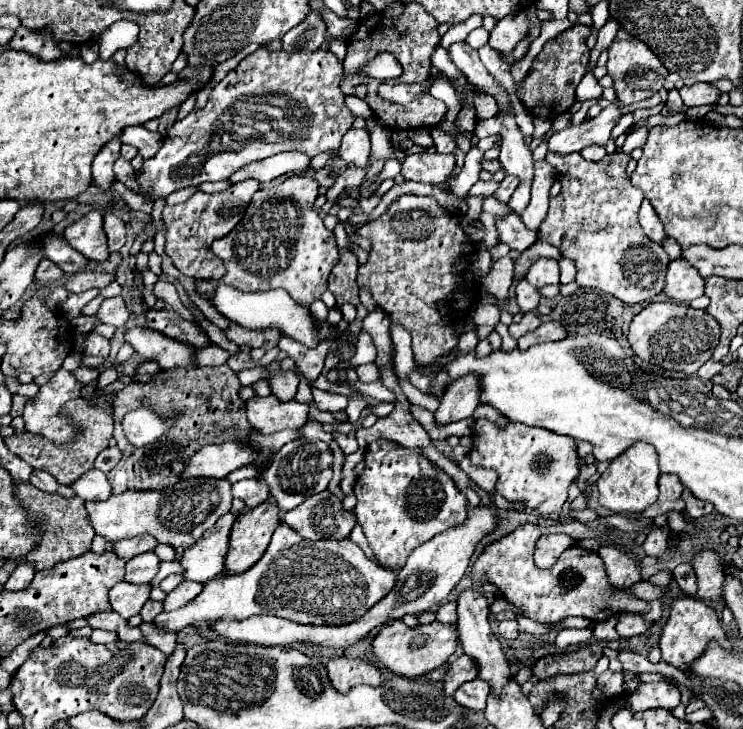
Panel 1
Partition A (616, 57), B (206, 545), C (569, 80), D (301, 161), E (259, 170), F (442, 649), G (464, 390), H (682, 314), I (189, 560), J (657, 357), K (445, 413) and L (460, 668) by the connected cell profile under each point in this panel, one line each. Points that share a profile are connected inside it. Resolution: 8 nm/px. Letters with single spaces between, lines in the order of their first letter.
A
B I
C
D E
F
G K
H J
L

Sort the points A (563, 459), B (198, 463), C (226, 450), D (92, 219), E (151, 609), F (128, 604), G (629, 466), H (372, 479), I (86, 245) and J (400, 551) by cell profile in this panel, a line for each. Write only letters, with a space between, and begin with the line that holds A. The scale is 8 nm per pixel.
A
B C
D I
E
F
G
H J

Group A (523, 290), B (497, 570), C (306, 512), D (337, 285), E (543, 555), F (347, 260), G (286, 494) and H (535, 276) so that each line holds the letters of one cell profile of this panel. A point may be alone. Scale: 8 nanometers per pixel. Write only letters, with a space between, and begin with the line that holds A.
A
B
C
D F
E
G
H

